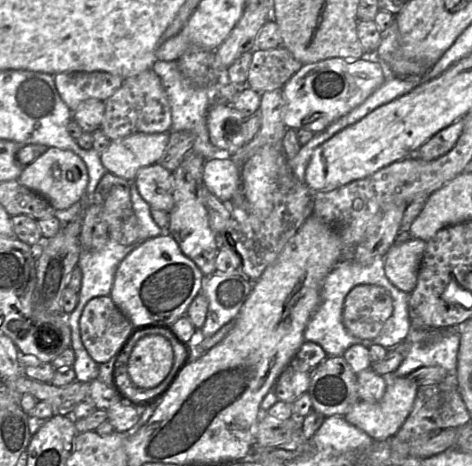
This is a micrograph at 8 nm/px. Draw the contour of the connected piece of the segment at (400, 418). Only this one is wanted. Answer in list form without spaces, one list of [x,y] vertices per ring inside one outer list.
[[[395,377],[387,384],[381,400],[375,403],[359,400],[344,417],[350,424],[367,433],[373,440],[385,440],[394,436],[407,419],[413,408],[417,388],[408,377]]]

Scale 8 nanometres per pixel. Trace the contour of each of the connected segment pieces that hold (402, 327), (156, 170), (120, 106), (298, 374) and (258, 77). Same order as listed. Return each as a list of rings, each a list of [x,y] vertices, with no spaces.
[[[393,284],[391,286],[393,289],[389,288],[388,292],[393,300],[393,313],[378,336],[361,342],[367,348],[377,344],[386,349],[392,349],[404,342],[412,329],[410,306],[408,304],[409,294],[398,289]]]
[[[159,163],[142,167],[134,179],[137,189],[150,208],[167,213],[174,205],[172,172]]]
[[[147,69],[124,79],[121,87],[105,100],[105,113],[101,124],[103,133],[110,141],[134,133],[171,132],[171,108],[160,77]]]
[[[305,341],[273,386],[277,399],[292,404],[307,392],[315,369],[326,357],[320,345]]]
[[[283,46],[268,50],[254,49],[247,85],[259,94],[282,89],[302,66],[303,64]]]

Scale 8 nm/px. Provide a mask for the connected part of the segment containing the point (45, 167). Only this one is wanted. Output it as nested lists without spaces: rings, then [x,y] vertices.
[[[48,147],[43,154],[23,167],[17,180],[26,188],[44,197],[56,210],[64,210],[85,196],[88,172],[83,160],[74,152]]]

